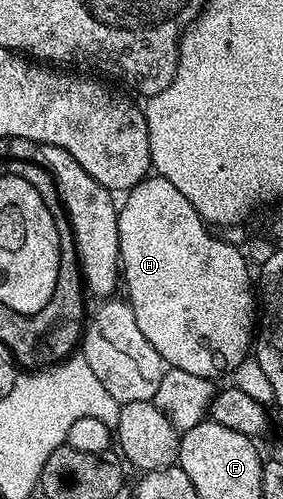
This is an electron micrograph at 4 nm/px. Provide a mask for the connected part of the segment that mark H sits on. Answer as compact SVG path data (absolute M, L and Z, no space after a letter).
M152 173L148 178L143 179L138 185L134 185L123 196L122 202L118 207L116 220L118 221L118 245L120 246L120 266L122 268L123 286L128 286L128 295L126 301L134 309L134 321L138 321L138 329L158 349L158 353L164 358L165 364L169 368L176 368L183 372L194 373L197 377L220 381L223 375L231 376L242 365L244 359L249 358L250 352L254 347L254 332L258 327L258 295L254 290L254 275L248 272L248 263L244 260L244 251L239 247L228 244L220 239L219 234L211 235L209 224L205 223L204 218L166 181L166 177Z

